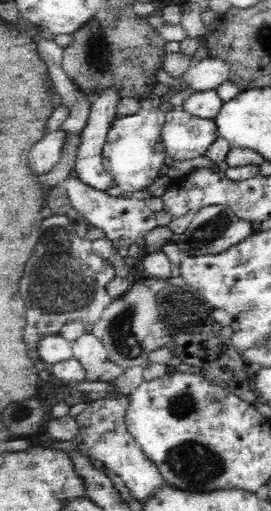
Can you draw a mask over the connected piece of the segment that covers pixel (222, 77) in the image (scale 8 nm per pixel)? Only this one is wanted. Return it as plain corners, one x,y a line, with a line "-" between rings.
208,57
194,62
180,78
195,91
210,91
229,80
229,76
230,65
225,60

